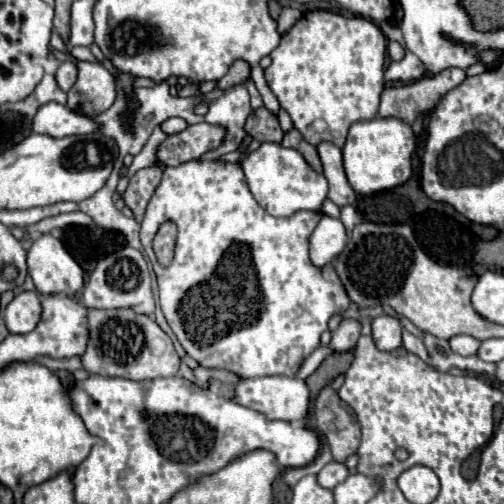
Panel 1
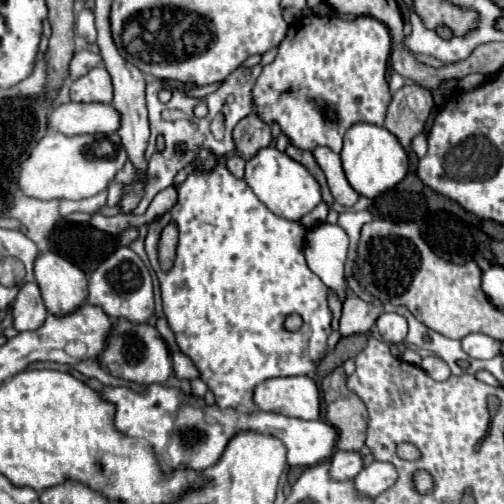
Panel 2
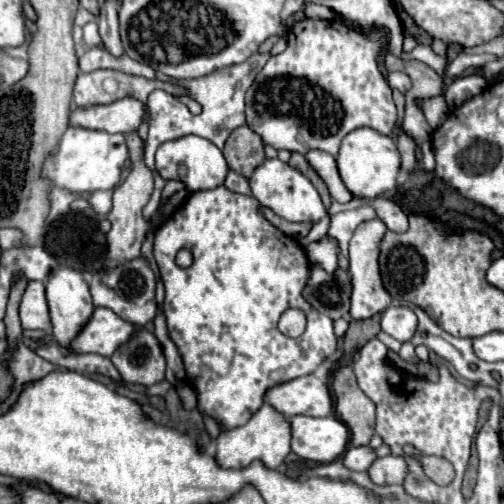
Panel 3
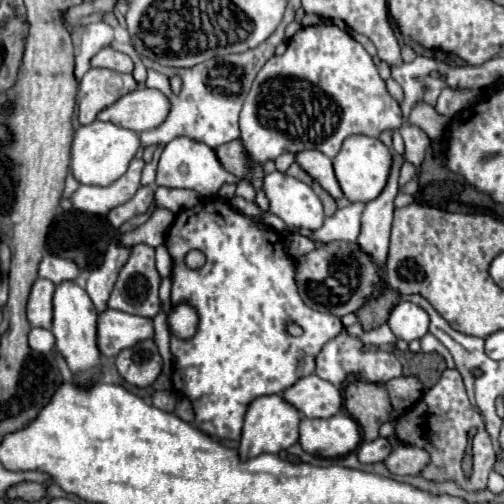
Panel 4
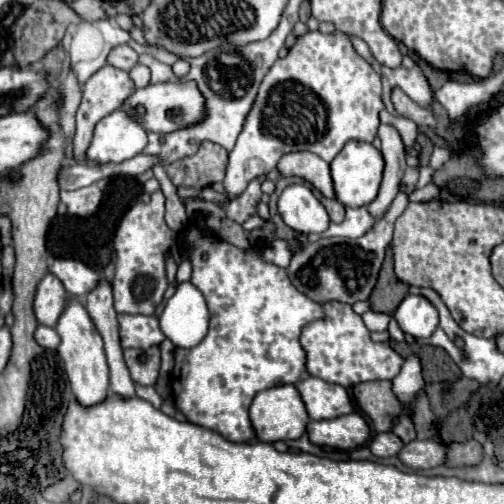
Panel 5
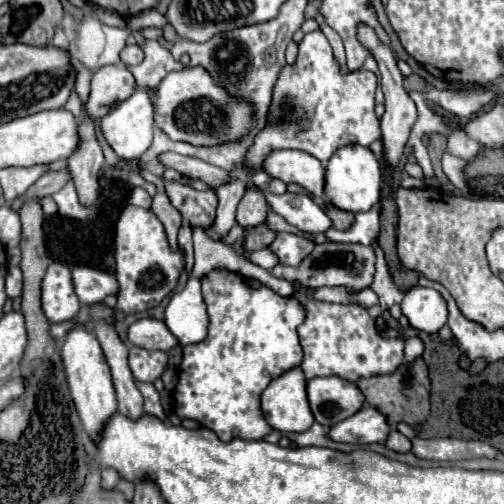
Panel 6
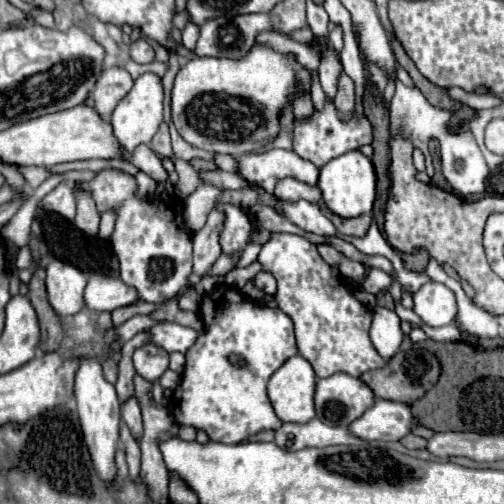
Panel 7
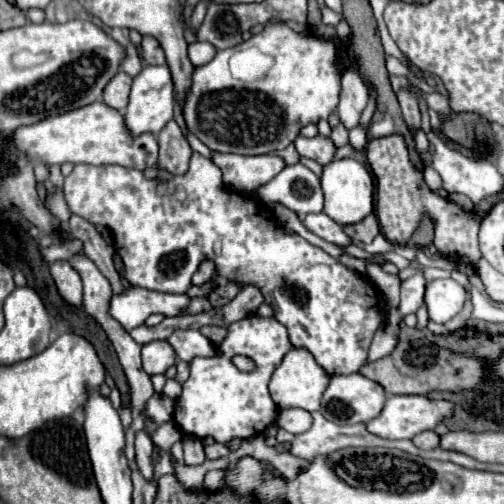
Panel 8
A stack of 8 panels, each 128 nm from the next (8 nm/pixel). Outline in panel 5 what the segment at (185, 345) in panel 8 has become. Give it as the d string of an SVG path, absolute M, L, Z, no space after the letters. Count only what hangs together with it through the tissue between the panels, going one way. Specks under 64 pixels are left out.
M118 314L118 322L120 322L120 340L124 348L160 346L166 338L160 330L156 316Z

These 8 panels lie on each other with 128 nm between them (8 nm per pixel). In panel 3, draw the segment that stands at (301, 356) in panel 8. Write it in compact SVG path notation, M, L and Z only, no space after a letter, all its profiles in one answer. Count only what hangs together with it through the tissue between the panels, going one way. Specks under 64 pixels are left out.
M264 402L264 406L260 406L244 426L220 432L220 438L216 442L216 462L224 468L244 468L250 462L260 460L268 468L278 468L292 450L290 438L292 434L286 416Z

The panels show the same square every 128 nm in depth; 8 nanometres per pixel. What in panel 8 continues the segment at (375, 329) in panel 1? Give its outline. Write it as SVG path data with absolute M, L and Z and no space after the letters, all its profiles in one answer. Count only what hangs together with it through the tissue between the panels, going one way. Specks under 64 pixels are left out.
M432 280L426 286L426 304L428 304L428 316L438 322L446 324L452 320L466 302L466 290L456 280Z

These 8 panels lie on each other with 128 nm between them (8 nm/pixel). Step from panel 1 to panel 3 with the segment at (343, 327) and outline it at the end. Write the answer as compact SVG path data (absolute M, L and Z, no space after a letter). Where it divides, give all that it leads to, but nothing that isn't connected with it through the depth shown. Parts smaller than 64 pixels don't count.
M380 218L366 220L356 228L352 240L350 240L350 274L352 274L352 308L350 318L370 318L378 312L384 312L390 306L390 296L380 280L380 240L388 232L386 224Z

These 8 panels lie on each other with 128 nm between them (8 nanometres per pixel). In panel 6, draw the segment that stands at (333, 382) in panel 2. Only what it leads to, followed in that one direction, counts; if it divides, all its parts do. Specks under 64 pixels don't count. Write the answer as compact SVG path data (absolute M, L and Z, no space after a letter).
M416 358L414 362L404 362L396 372L360 378L358 388L366 396L366 402L374 408L378 408L382 414L388 416L390 424L406 422L410 426L420 424L428 418L430 412L430 378L428 378L428 366L422 358Z

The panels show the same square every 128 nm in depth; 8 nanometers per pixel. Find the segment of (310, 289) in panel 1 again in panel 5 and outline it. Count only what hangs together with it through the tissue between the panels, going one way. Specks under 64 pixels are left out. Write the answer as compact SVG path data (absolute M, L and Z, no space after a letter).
M196 226L184 228L180 242L188 248L192 258L194 270L190 282L208 302L210 330L198 346L188 350L176 348L176 364L172 370L174 404L192 424L210 428L230 442L252 442L256 432L252 428L248 408L254 396L266 388L298 382L298 376L306 370L306 352L300 346L300 330L308 322L324 318L324 310L292 286L284 268L264 262L258 250L238 250L228 242L220 242L204 234Z

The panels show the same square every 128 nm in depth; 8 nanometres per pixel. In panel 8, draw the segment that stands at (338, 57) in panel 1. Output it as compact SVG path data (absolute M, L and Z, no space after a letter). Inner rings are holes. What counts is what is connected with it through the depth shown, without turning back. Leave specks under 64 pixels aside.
M298 136L298 140L294 142L296 150L300 156L306 156L306 158L312 158L320 164L328 164L332 160L332 154L336 150L336 146L332 144L330 138L322 138L322 136L316 136L316 138L304 138L304 136ZM204 262L204 264L200 264L200 268L196 270L196 274L192 276L192 284L194 284L194 286L202 286L202 284L206 284L212 276L214 276L214 264L212 264L212 262Z

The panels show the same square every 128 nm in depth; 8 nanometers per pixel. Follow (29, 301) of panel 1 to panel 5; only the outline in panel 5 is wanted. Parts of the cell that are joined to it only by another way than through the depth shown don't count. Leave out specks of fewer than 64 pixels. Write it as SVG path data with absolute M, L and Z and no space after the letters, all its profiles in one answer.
M48 272L36 290L34 312L36 312L38 322L54 328L58 324L58 318L62 316L66 304L68 304L68 292L66 292L64 284L54 274Z

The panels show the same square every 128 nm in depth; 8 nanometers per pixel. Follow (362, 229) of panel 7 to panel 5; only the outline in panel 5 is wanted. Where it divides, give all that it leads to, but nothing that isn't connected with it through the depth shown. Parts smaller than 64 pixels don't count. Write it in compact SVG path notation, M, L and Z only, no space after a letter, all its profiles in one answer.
M320 196L320 202L324 204L324 208L326 208L326 212L328 212L328 216L330 216L330 220L332 222L340 222L340 220L344 220L344 206L338 202L338 200L328 200L328 198L324 198L324 196Z

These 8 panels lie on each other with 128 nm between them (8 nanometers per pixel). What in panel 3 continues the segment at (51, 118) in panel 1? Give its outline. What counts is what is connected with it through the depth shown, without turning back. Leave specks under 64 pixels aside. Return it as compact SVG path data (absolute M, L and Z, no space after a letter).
M122 98L106 106L92 106L92 108L76 108L70 114L70 124L90 130L106 130L110 134L122 132L130 134L136 132L138 126L144 122L148 106L138 98Z

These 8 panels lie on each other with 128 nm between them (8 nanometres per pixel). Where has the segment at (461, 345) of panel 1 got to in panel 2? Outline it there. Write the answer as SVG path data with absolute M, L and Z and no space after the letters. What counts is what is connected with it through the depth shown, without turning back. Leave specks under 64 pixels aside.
M468 334L466 338L462 338L462 348L466 350L466 354L482 360L502 354L500 344L502 344L500 340L492 340L490 336L480 336L480 334Z

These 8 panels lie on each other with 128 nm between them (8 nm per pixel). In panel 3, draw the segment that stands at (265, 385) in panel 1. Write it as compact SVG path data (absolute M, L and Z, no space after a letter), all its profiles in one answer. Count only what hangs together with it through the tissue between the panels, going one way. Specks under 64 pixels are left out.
M314 374L270 388L266 400L284 416L330 416L334 410L328 384Z

